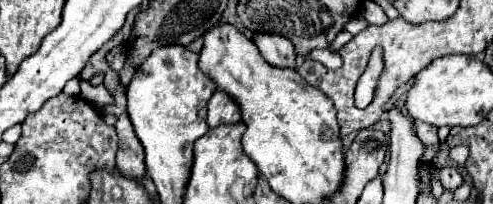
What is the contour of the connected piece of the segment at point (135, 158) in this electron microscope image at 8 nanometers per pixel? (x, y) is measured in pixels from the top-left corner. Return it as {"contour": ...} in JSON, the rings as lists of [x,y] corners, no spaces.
{"contour":[[[123,112],[117,118],[115,130],[119,134],[119,152],[117,152],[117,170],[133,180],[141,180],[145,174],[145,162],[143,162],[143,146],[139,138],[135,136],[135,130],[131,126],[131,120],[127,112]]]}

